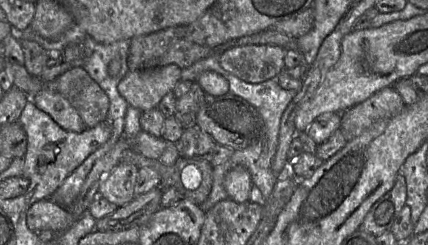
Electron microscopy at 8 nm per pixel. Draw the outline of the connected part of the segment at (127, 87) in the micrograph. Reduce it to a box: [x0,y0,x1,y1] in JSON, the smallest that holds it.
[118,64,182,112]

